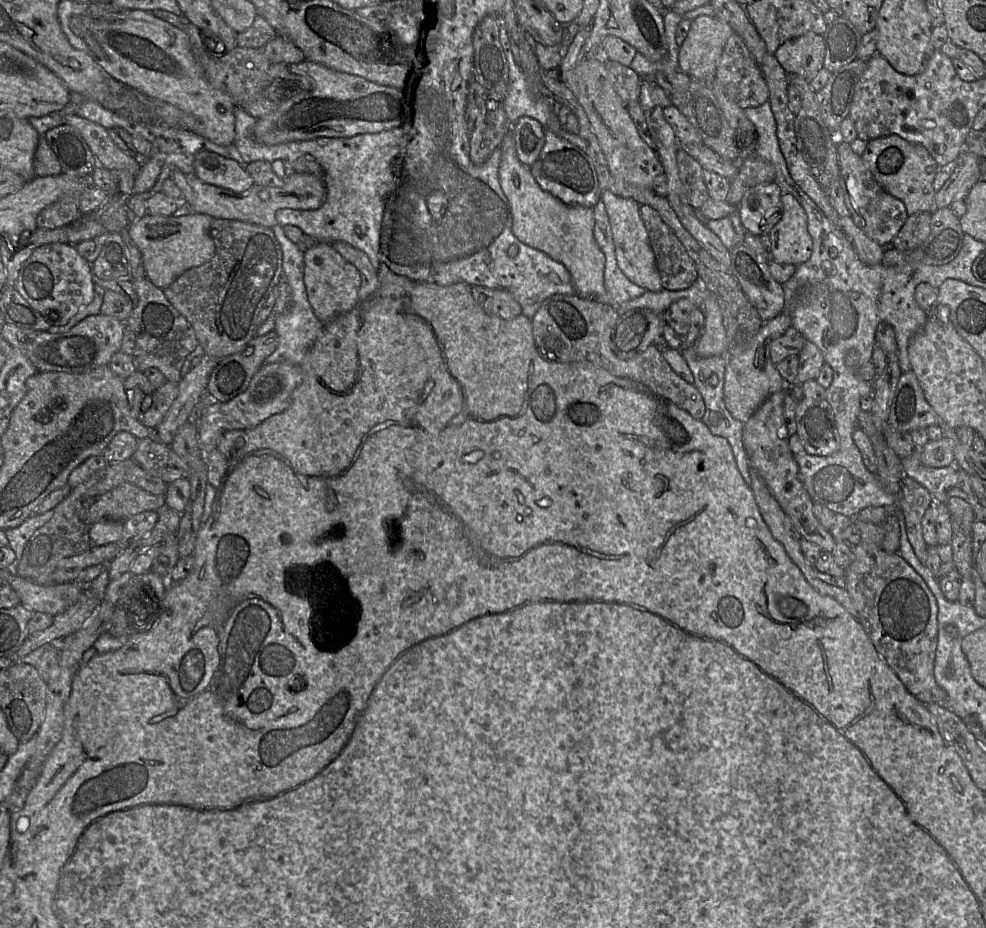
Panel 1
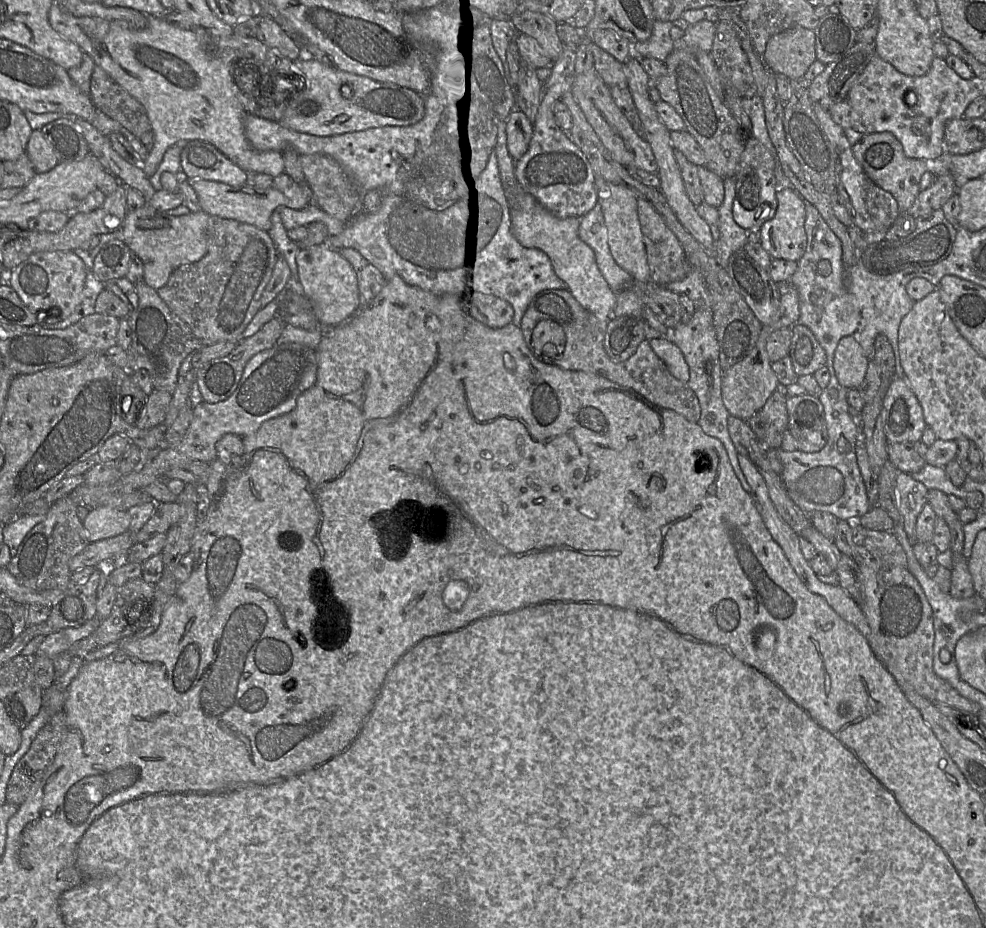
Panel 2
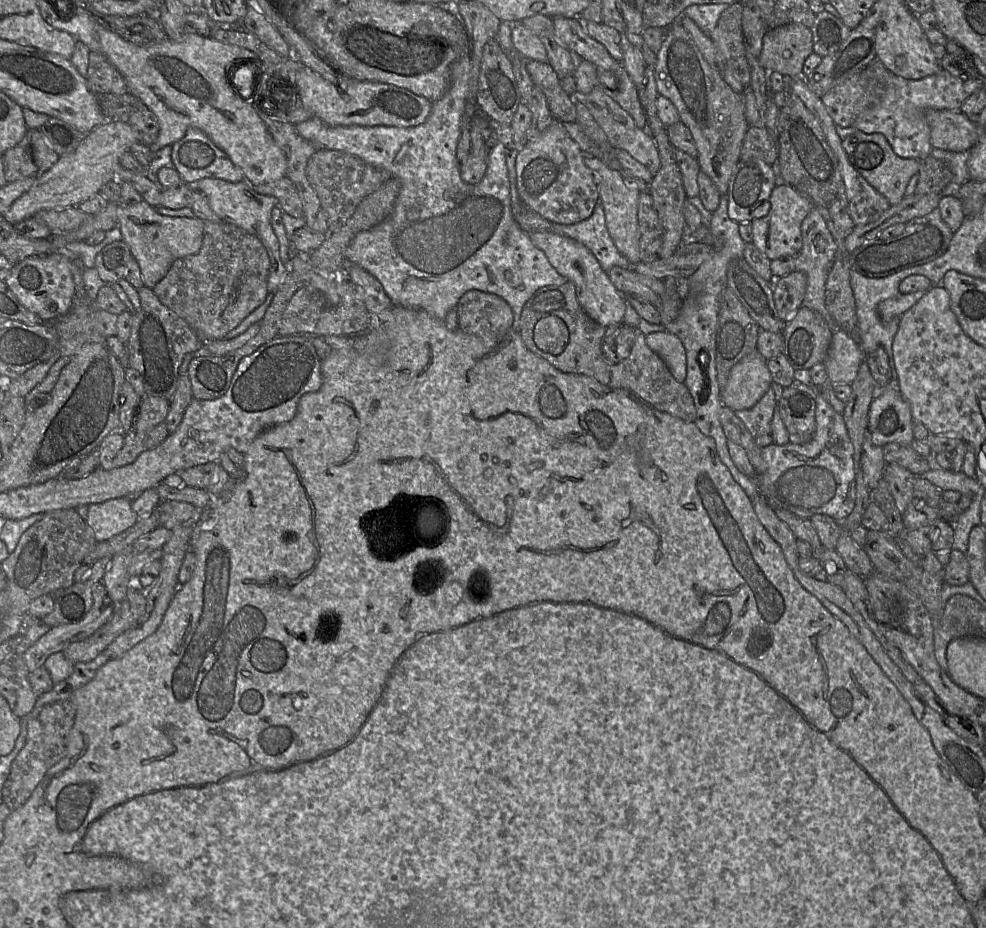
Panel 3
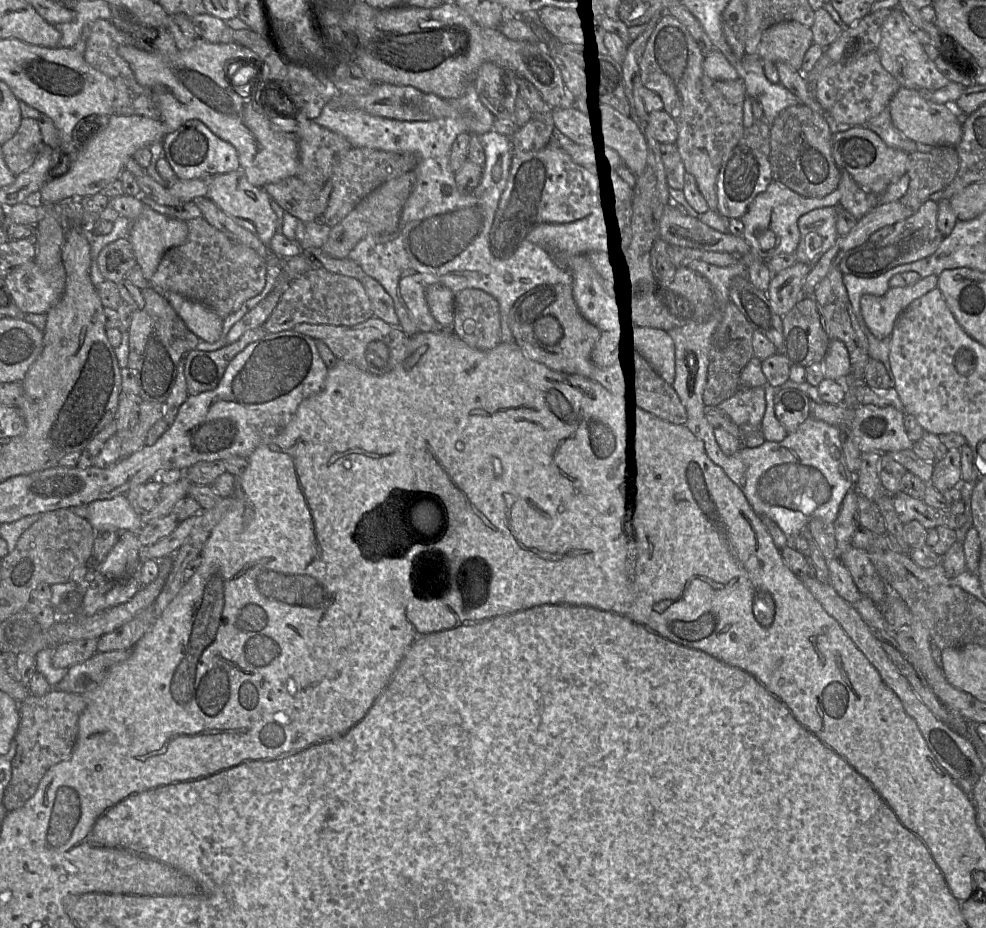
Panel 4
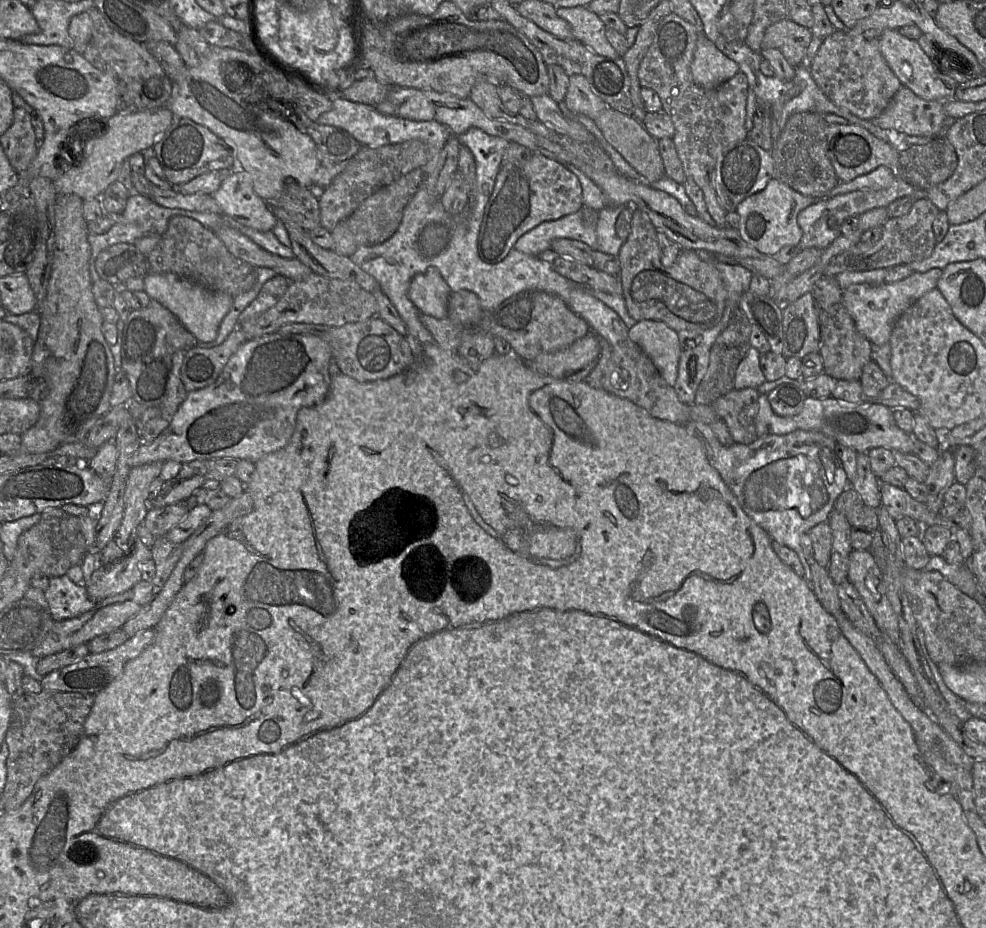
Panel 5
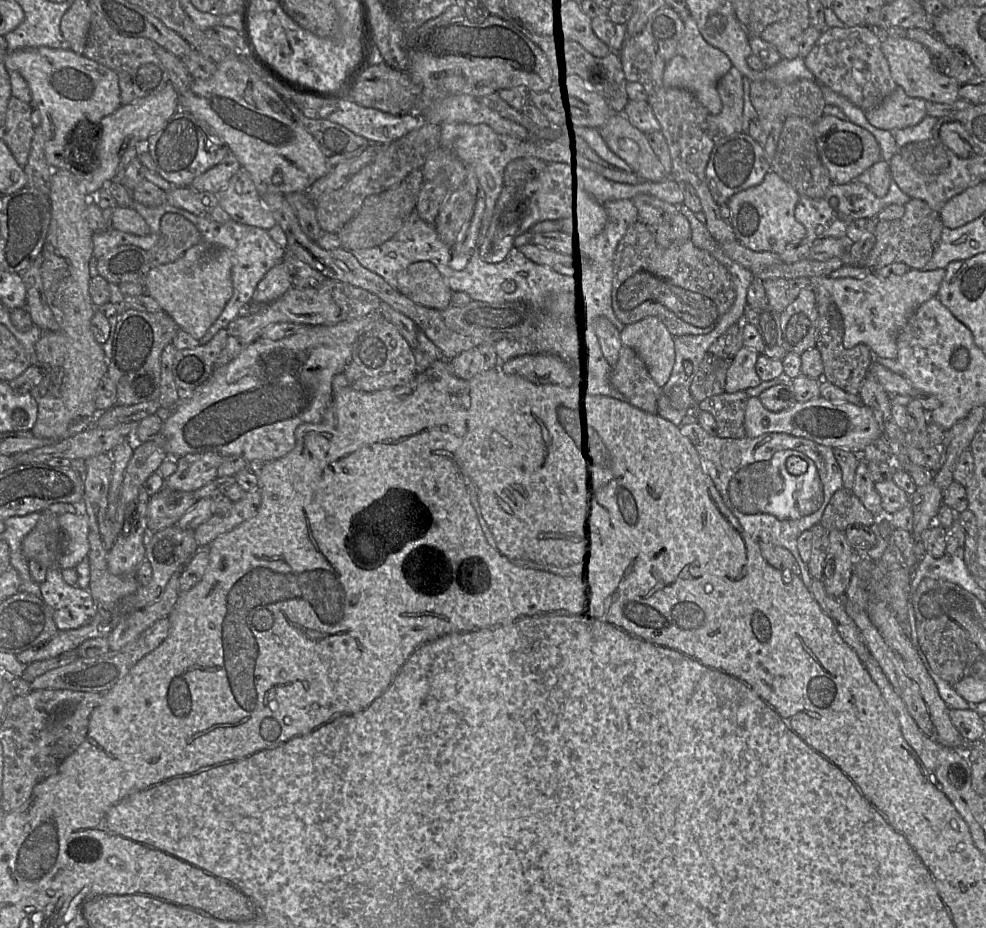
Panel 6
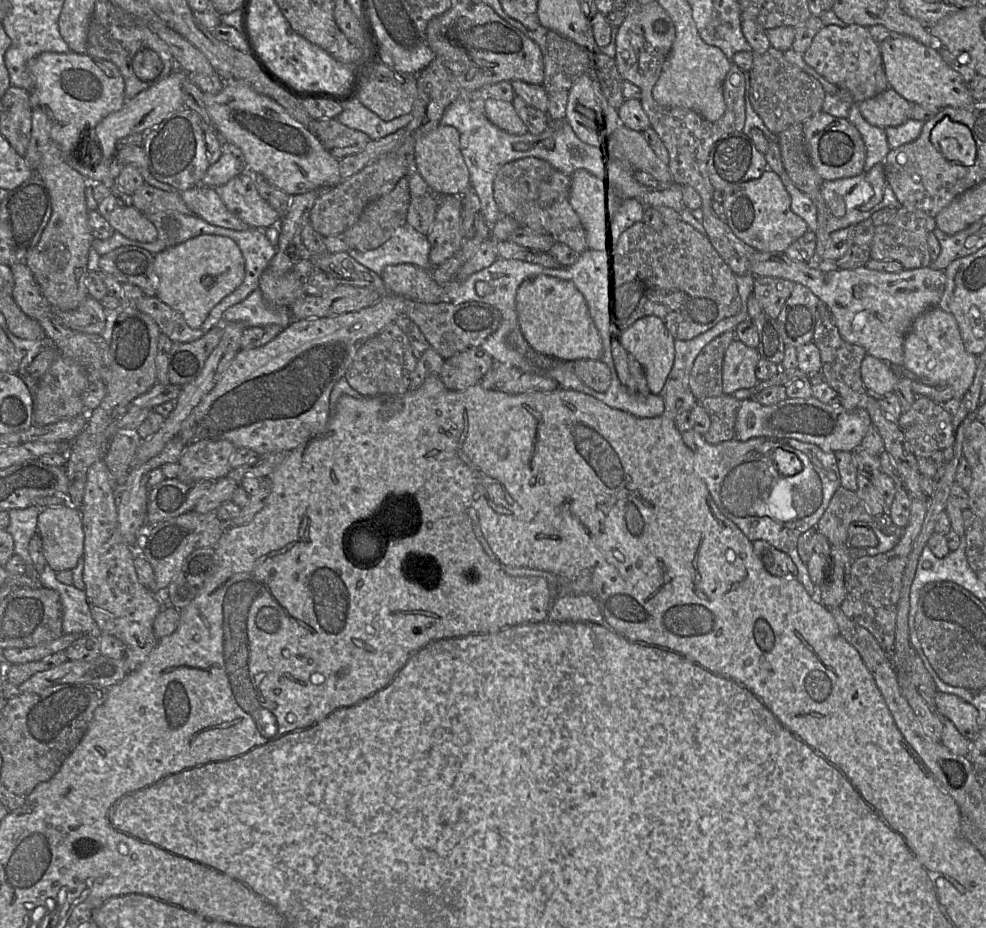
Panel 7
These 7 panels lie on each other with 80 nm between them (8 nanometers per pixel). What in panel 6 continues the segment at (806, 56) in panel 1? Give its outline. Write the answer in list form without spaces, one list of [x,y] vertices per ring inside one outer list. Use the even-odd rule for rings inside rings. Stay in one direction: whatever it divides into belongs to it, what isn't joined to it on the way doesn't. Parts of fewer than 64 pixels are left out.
[[[780,21],[767,26],[760,37],[770,43],[782,58],[792,60],[799,56],[803,31],[796,23]]]

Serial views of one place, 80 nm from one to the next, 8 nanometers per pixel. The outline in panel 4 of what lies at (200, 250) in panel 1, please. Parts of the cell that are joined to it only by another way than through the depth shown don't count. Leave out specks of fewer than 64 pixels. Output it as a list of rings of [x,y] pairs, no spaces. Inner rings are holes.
[[[123,195],[111,198],[109,207],[120,216],[124,216],[132,221],[128,240],[133,247],[138,266],[141,268],[145,279],[150,281],[166,251],[182,245],[186,241],[188,236],[187,222],[173,219],[154,211],[145,205],[140,197]]]

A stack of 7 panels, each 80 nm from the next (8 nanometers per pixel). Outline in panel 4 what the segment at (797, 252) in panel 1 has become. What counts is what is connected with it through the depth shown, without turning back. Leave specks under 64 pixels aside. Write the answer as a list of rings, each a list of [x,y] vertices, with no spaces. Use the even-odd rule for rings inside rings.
[[[772,181],[767,189],[753,200],[747,212],[742,216],[741,220],[744,224],[742,237],[763,260],[781,253],[795,253],[800,241],[798,219],[816,208],[838,206],[840,199],[841,193],[838,189],[821,198],[810,198],[801,196],[788,187]]]

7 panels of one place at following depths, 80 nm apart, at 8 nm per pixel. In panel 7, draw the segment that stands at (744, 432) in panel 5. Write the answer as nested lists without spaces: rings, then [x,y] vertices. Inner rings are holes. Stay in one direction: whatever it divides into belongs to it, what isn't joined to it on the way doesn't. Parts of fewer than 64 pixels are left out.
[[[724,394],[700,402],[711,420],[709,430],[703,435],[708,443],[719,444],[735,438],[735,423],[741,402],[733,395]]]

